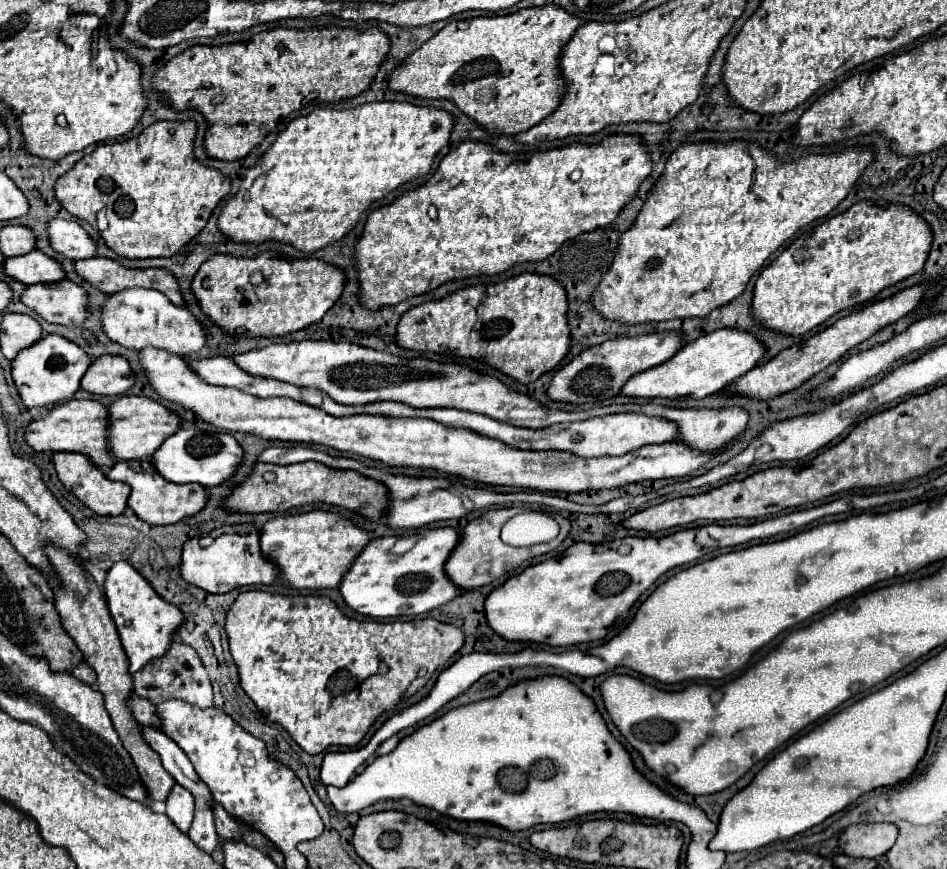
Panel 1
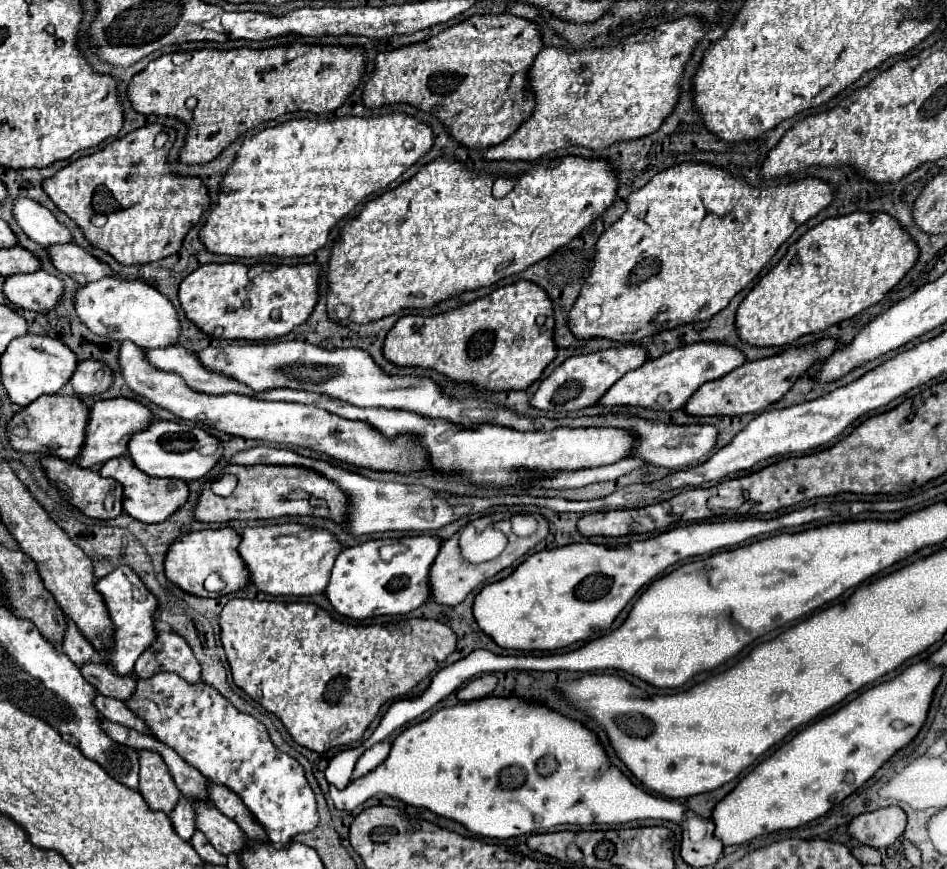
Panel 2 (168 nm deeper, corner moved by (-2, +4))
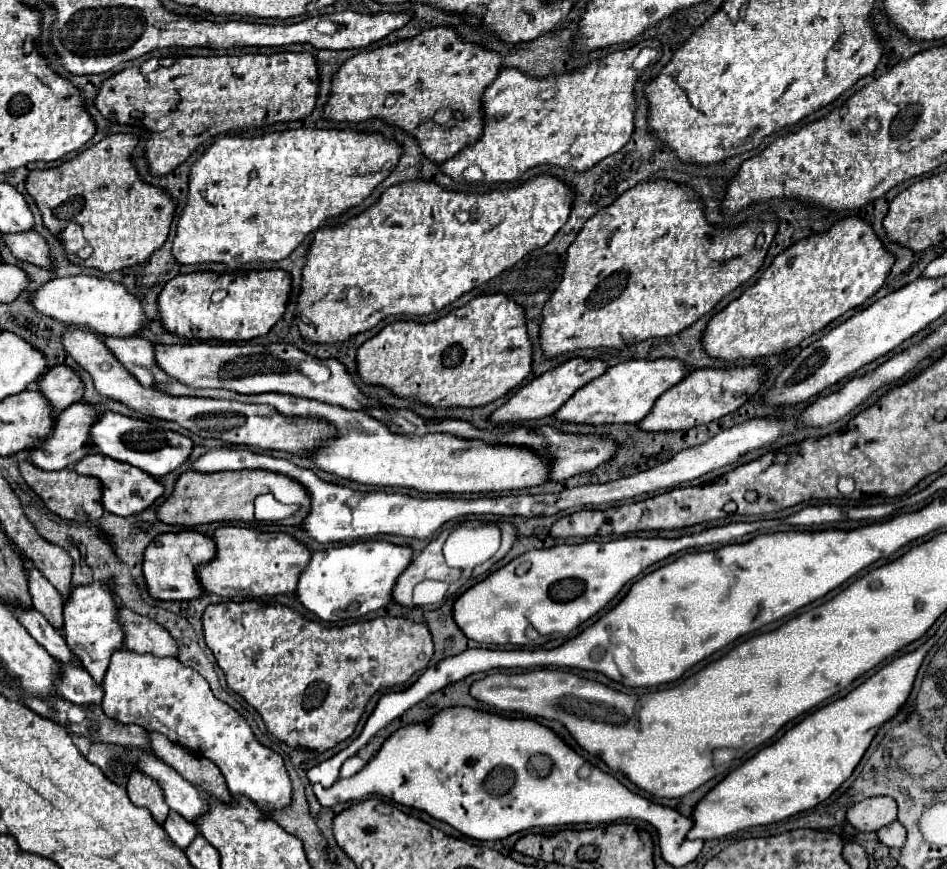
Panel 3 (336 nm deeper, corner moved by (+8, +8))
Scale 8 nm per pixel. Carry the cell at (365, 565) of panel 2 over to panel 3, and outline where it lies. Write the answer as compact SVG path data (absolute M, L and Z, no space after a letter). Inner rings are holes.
M359 541L353 545L341 545L341 547L317 551L311 555L307 567L299 575L299 585L295 589L295 597L305 609L315 613L323 621L331 621L331 617L335 617L335 615L337 617L361 617L365 613L385 607L391 601L393 585L395 585L397 577L403 573L403 569L407 569L411 557L413 557L413 551L409 547L399 547L399 545L385 543L385 541ZM353 601L359 605L359 609L355 613L349 613L347 605Z

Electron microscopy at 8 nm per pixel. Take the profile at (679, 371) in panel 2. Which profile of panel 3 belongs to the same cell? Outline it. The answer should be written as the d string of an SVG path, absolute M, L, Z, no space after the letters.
M623 361L615 367L609 367L595 381L581 387L561 409L555 411L555 417L561 423L577 425L617 425L617 423L637 423L653 407L653 403L673 385L677 385L689 369L683 369L681 361Z

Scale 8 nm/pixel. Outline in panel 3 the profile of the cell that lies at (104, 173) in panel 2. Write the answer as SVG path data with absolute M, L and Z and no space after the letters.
M127 133L109 135L97 145L91 145L89 149L81 151L69 161L63 161L57 167L33 169L27 175L25 179L27 193L35 199L43 215L45 227L55 237L59 237L59 241L65 247L65 257L73 265L93 267L109 273L147 261L149 255L165 243L169 235L169 225L173 221L175 201L163 189L155 189L137 177L137 171L131 163L131 151L135 143L137 139Z

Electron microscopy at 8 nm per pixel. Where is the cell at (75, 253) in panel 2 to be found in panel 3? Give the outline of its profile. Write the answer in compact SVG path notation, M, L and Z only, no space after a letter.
M23 231L23 233L3 233L1 241L11 249L11 253L25 263L33 263L39 267L49 269L49 245L45 239L35 231Z

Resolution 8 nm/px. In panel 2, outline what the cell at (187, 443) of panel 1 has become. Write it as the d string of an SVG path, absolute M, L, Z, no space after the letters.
M153 421L149 429L133 435L133 439L129 441L129 457L141 471L151 477L195 481L203 479L219 463L219 459L223 457L223 445L203 427L173 421Z

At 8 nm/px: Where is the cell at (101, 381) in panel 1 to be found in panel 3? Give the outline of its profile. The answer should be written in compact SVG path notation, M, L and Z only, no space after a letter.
M57 365L49 369L39 377L37 385L43 397L49 401L53 413L67 409L83 397L83 383L79 375L67 365Z

